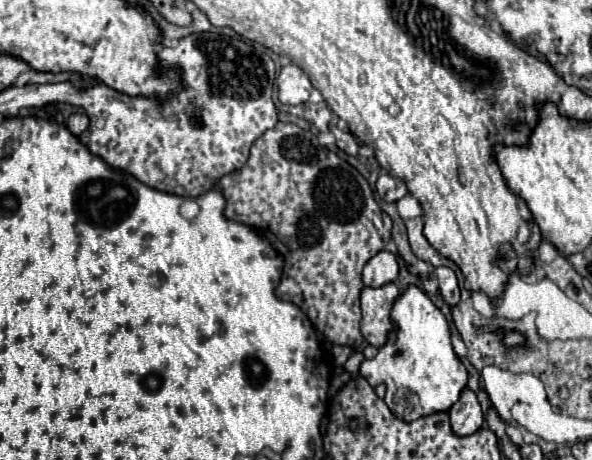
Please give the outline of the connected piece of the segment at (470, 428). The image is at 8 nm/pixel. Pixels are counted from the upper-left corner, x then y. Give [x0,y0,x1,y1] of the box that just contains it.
[449,387,483,437]

